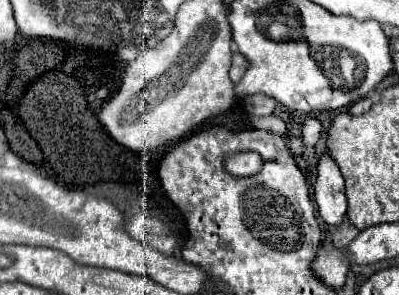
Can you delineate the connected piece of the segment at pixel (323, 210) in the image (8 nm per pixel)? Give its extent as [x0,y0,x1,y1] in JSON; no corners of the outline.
[314,153,346,225]

